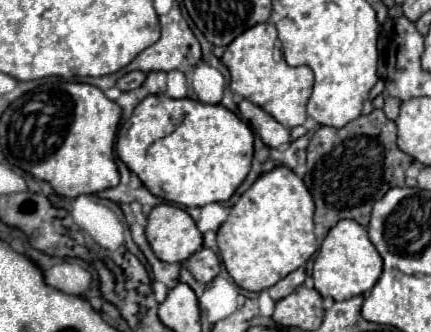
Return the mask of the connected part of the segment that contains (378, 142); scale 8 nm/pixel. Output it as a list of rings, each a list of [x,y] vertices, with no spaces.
[[[373,110],[369,116],[359,116],[343,128],[321,126],[307,148],[307,168],[311,174],[311,194],[315,200],[315,222],[323,224],[325,230],[333,228],[339,220],[351,218],[361,226],[369,224],[373,204],[383,198],[383,194],[393,186],[405,186],[405,170],[411,166],[411,156],[401,152],[397,146],[397,128],[395,122],[389,120],[383,110]]]

